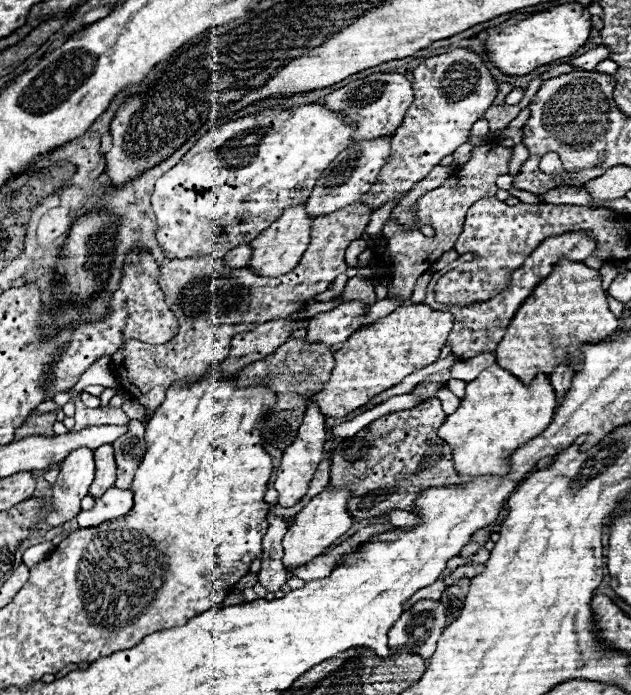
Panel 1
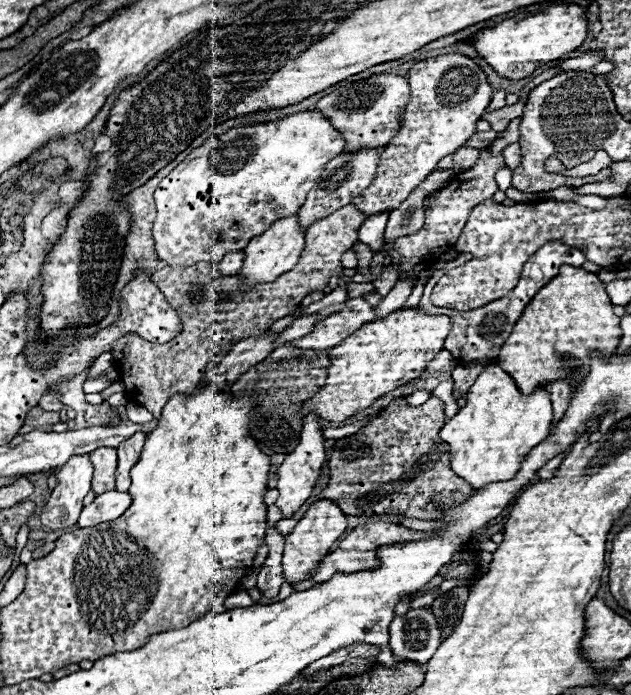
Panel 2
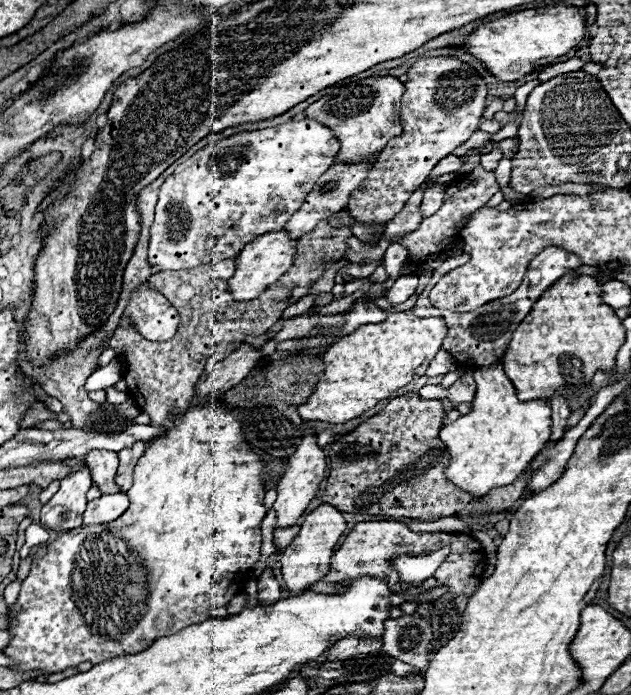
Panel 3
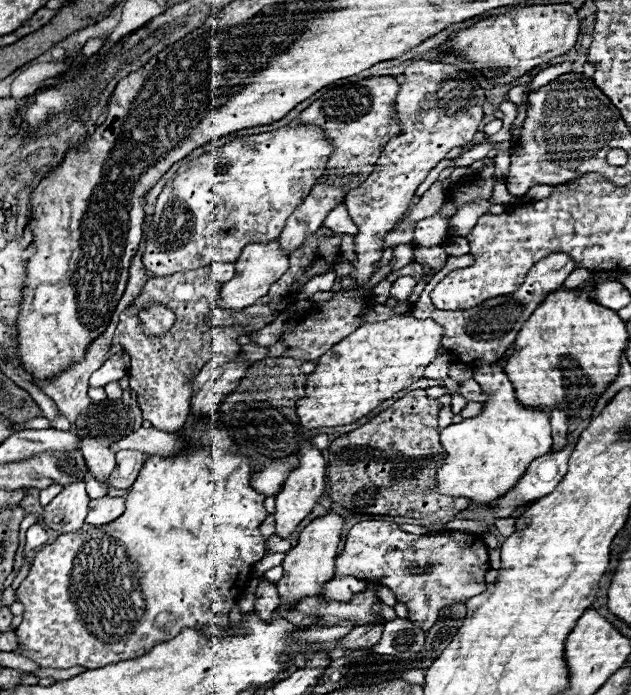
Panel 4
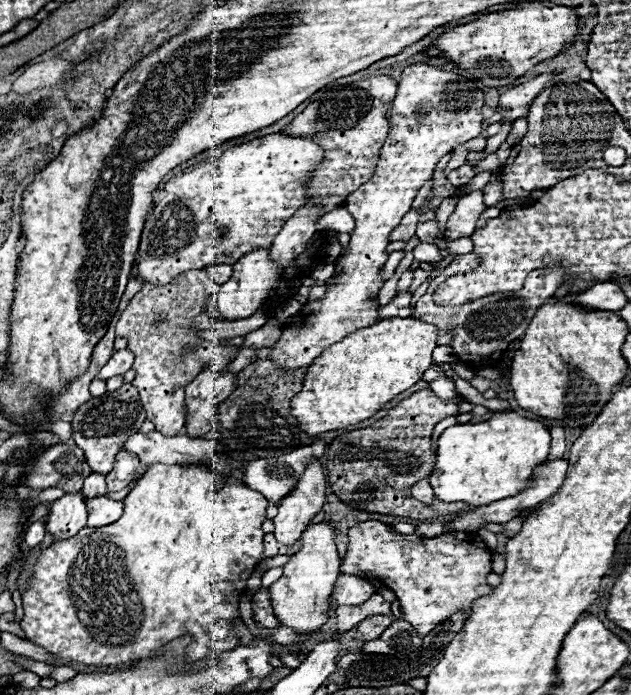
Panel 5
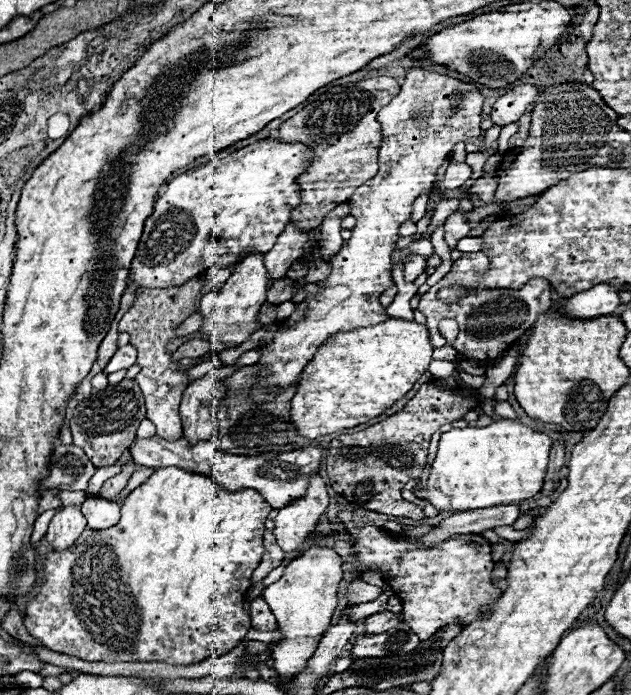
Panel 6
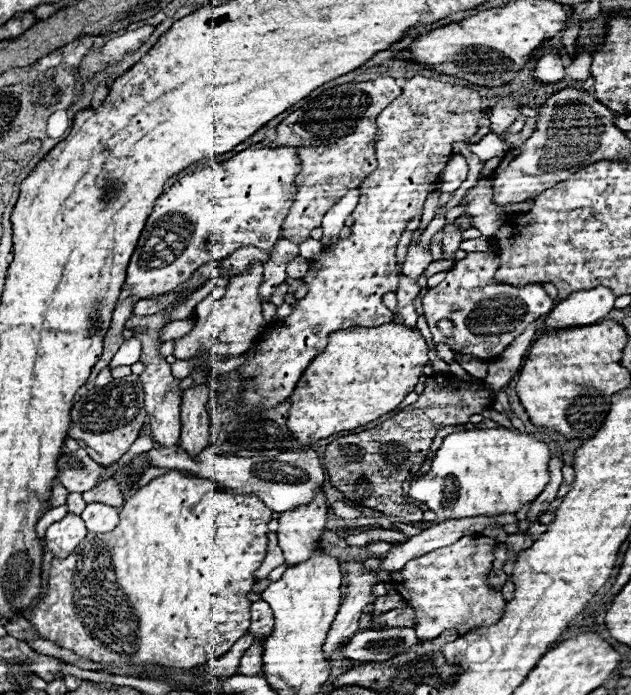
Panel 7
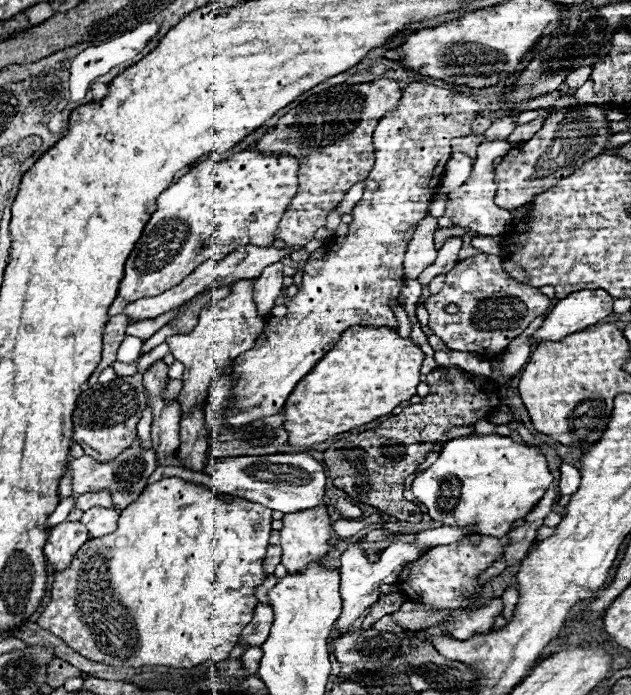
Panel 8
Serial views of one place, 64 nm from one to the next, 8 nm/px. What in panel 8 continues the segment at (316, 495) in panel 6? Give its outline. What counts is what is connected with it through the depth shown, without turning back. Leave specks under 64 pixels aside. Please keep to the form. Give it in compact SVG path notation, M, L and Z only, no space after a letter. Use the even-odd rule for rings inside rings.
M324 506L314 510L300 510L296 514L286 514L282 518L284 528L280 530L280 546L282 546L282 564L290 574L298 574L306 570L310 564L320 564L330 552L330 516Z

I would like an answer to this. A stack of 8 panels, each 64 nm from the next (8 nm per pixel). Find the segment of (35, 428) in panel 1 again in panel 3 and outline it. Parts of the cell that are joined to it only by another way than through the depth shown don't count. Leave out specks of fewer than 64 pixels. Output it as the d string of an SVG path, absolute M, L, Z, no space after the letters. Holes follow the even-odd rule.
M34 402L34 404L24 412L24 418L22 418L22 422L20 422L20 428L26 430L26 426L34 426L36 422L42 422L42 420L48 420L48 418L56 420L58 414L46 410L40 402Z

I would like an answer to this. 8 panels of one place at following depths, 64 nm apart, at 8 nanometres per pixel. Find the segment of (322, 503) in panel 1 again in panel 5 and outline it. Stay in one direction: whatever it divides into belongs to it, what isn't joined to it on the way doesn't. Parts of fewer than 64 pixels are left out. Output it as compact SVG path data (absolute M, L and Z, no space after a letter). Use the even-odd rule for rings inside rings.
M312 524L302 534L302 550L284 566L282 578L268 588L274 616L282 626L288 626L298 634L318 632L328 622L328 612L334 604L332 590L340 576L342 562L334 546L334 532L336 530L330 524Z

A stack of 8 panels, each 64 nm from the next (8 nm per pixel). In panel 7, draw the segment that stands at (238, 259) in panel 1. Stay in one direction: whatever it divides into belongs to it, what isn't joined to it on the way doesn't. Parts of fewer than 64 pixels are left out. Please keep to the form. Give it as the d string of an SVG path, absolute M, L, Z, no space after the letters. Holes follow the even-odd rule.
M214 276L204 288L200 288L200 290L196 290L190 298L186 300L186 302L179 306L178 308L175 308L170 317L171 321L174 320L183 320L187 319L192 312L194 312L194 309L197 304L200 304L216 286L226 286L228 284L228 278L222 278L222 276Z

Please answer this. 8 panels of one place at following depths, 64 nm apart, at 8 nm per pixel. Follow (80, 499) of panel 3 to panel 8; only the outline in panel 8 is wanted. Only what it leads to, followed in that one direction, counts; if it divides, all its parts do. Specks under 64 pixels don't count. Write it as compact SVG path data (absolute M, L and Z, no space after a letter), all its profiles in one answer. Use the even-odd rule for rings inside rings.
M62 522L58 526L52 526L50 538L44 546L44 554L48 564L54 568L54 572L66 570L74 558L74 554L90 540L86 526L80 522Z

